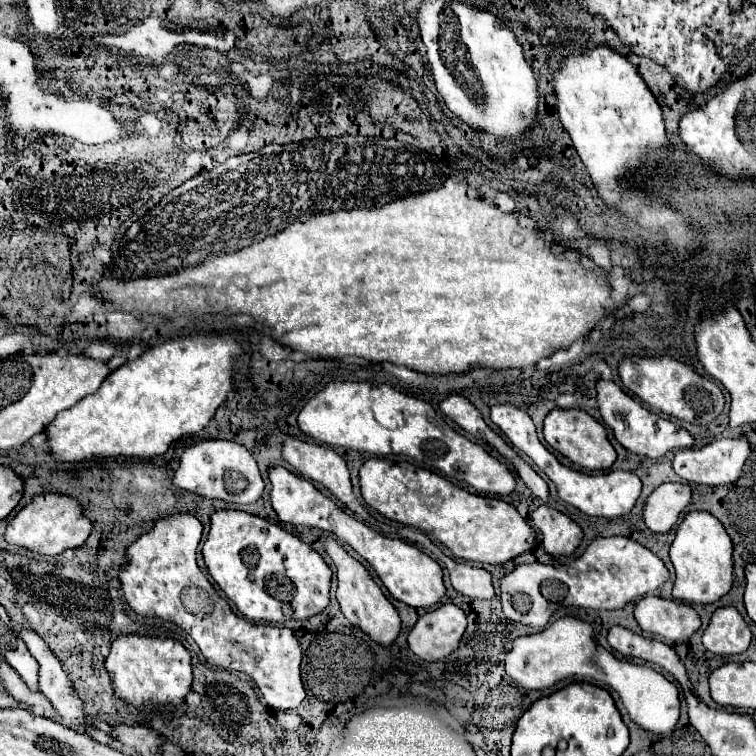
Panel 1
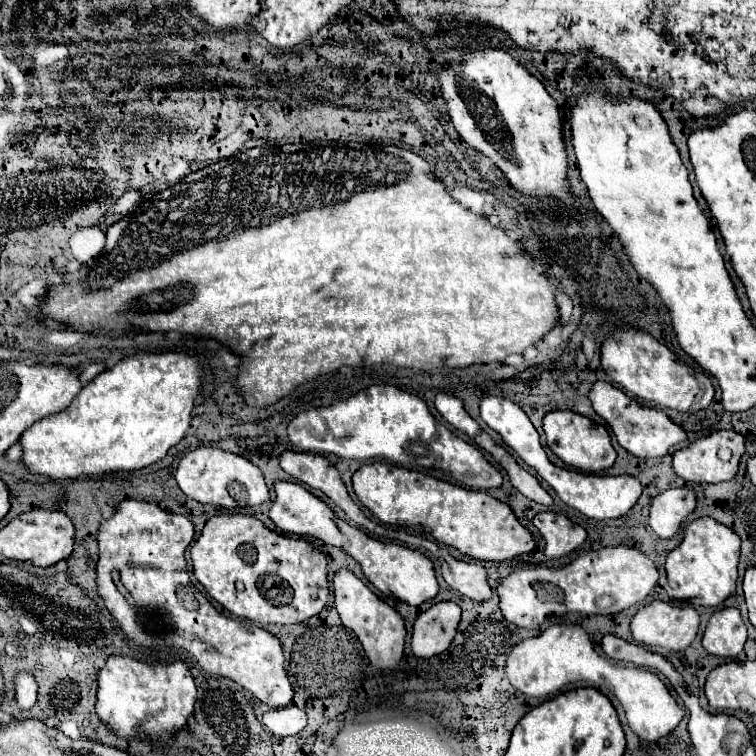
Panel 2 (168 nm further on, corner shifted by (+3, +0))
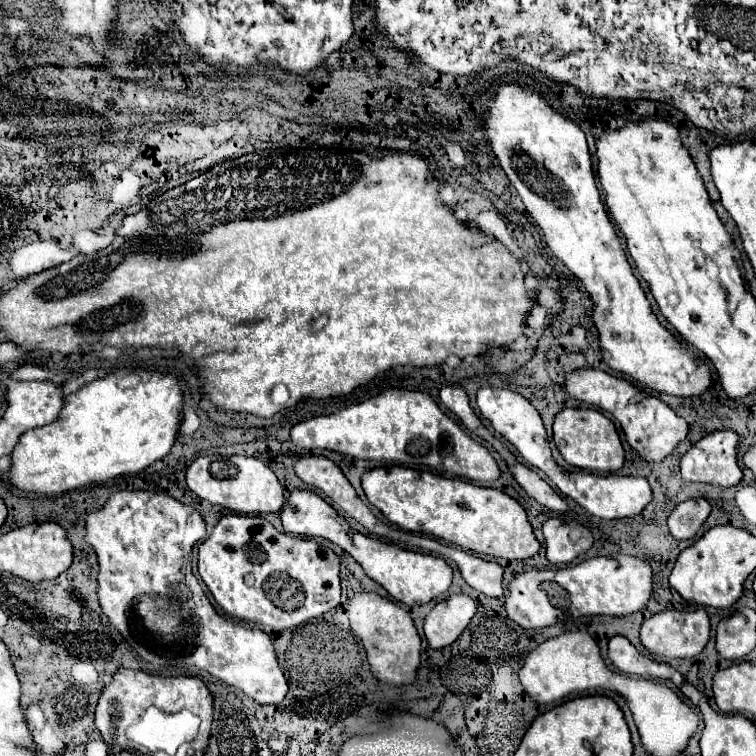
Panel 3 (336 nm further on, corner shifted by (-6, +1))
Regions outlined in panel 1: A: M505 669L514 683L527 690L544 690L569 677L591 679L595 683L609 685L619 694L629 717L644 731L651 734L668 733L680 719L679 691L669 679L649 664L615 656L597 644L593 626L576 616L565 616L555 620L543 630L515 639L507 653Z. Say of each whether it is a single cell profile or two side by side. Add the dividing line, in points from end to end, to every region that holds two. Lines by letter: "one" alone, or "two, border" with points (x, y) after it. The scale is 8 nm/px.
A: one

